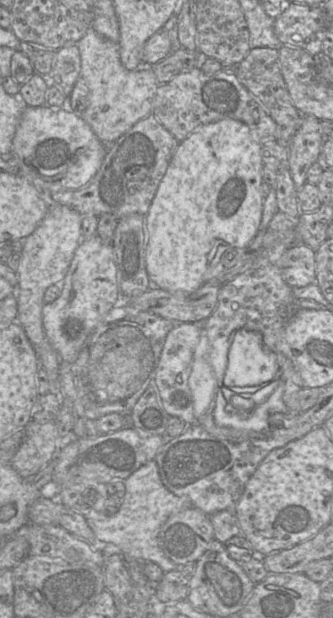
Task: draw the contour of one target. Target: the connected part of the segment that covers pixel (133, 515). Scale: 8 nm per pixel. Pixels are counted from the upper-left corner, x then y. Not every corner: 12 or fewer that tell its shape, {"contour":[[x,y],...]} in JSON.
{"contour":[[156,461],[124,480],[119,510],[86,517],[100,549],[180,568],[163,524],[193,507],[163,484]]}

